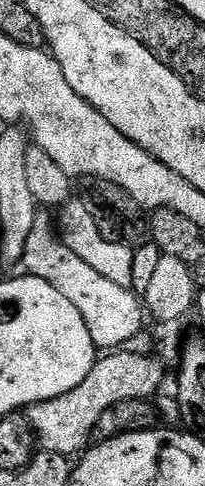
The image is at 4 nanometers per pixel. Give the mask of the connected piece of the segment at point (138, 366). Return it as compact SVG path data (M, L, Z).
M111 352L107 359L96 361L89 376L85 376L83 383L73 388L73 392L65 392L65 396L30 407L25 417L35 433L36 443L49 452L68 456L86 451L105 408L113 408L113 404L121 404L121 400L147 400L155 396L151 394L157 393L163 382L163 366L156 358L145 354Z

